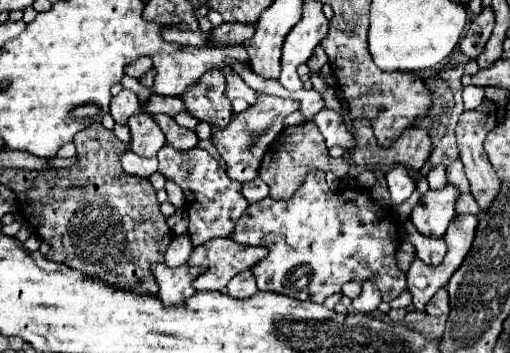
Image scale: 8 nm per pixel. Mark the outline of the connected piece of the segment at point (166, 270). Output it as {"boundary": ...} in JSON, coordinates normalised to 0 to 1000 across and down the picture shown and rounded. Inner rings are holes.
{"boundary":[[[316,742],[316,748],[300,748],[296,765],[312,805],[312,844],[335,867],[335,861],[355,861],[382,833],[378,765],[402,765],[402,759],[375,759],[371,748],[335,759],[324,742]]]}

